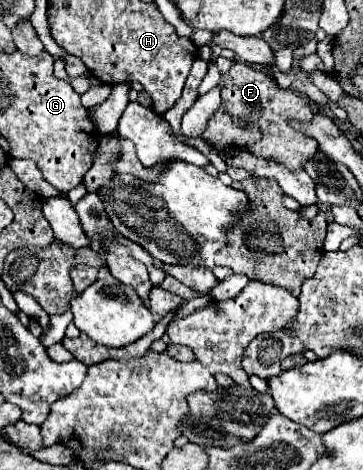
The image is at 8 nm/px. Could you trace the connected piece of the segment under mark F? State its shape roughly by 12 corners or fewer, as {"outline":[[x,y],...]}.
{"outline":[[234,63],[220,77],[222,105],[254,121],[252,155],[304,169],[318,151],[290,129],[312,119],[306,97],[270,75]]}

